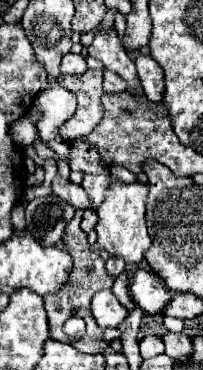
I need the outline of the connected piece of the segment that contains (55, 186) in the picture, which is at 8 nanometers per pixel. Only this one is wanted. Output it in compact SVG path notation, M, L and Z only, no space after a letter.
M54 178L52 182L52 190L56 196L60 196L64 202L68 202L74 208L82 208L82 210L94 210L92 200L88 198L88 194L84 192L82 186L76 186L72 182L66 182L62 178Z

